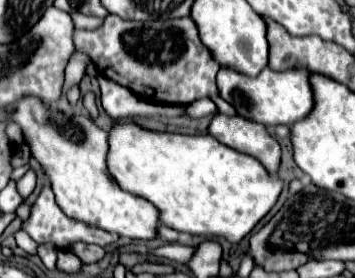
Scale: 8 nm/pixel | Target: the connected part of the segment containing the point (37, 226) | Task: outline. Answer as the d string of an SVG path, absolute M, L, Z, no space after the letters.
M49 183L43 187L41 195L31 207L29 219L23 221L23 229L29 233L33 241L55 243L59 249L67 249L75 241L95 243L101 247L113 243L113 237L107 231L67 217L55 203Z

